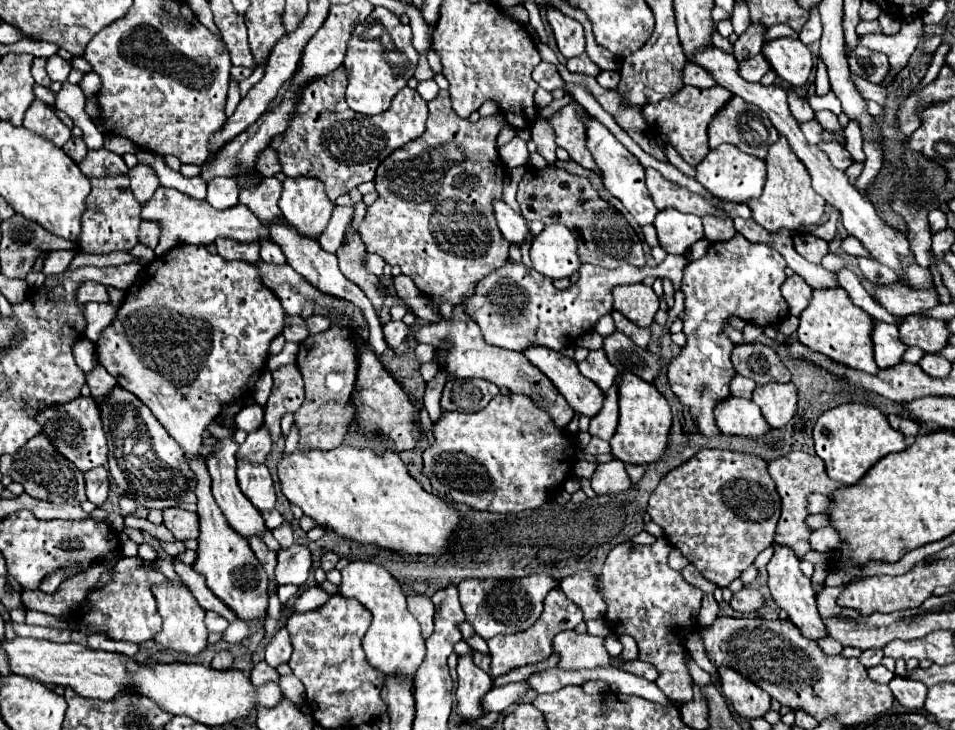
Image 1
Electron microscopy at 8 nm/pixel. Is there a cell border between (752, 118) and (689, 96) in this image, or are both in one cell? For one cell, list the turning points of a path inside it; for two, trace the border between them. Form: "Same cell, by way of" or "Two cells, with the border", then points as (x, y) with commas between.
Two cells, with the border (710, 149), (708, 145), (709, 124), (732, 101), (734, 96)

